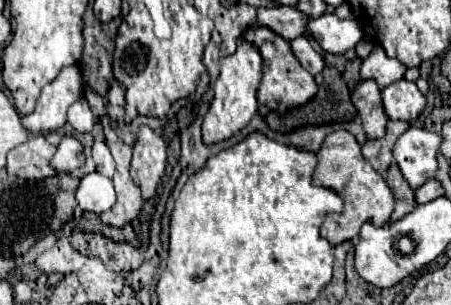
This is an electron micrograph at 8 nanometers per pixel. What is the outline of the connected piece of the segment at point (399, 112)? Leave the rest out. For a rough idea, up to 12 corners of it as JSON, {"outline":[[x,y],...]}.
{"outline":[[399,80],[383,88],[391,120],[415,120],[425,96],[415,82]]}

